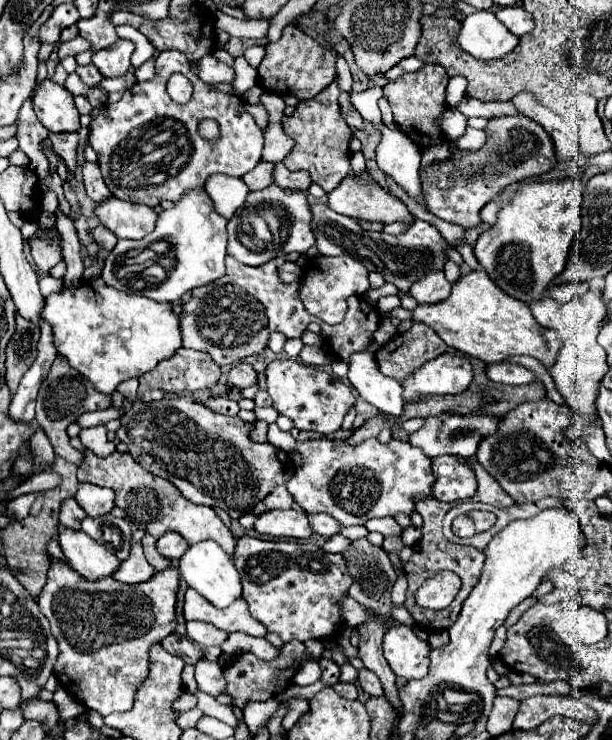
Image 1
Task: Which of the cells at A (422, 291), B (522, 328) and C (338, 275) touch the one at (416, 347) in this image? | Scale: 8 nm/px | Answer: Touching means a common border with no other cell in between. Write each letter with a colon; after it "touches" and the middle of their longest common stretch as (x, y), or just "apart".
A: apart
B: touches (438, 335)
C: apart

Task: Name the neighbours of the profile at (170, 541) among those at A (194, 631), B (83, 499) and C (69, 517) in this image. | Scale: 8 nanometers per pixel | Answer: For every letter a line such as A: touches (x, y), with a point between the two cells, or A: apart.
A: apart
B: apart
C: apart

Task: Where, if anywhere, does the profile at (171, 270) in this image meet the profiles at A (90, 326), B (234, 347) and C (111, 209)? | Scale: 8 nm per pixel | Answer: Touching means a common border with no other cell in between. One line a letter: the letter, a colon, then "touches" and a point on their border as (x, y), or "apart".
A: touches (133, 293)
B: touches (216, 279)
C: touches (144, 235)

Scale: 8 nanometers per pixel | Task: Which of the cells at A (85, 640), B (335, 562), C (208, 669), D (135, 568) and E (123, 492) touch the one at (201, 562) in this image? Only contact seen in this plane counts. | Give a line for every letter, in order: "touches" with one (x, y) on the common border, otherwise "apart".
A: touches (179, 570)
B: touches (240, 575)
C: apart
D: apart
E: touches (217, 543)

